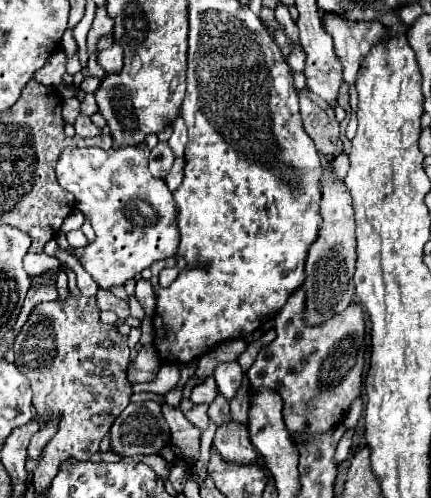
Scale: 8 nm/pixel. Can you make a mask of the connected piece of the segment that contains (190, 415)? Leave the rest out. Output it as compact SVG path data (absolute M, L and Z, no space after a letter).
M196 405L192 411L186 413L186 419L192 425L196 425L200 431L206 431L206 427L208 427L208 415L206 415L206 411L208 411L208 405Z

